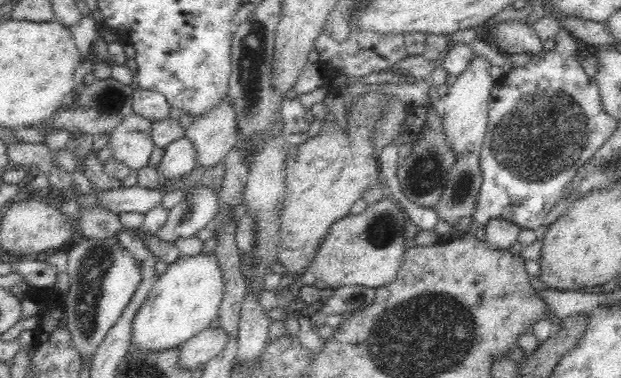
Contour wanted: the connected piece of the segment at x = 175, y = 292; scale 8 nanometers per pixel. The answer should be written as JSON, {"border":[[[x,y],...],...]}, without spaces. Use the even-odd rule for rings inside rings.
{"border":[[[198,253],[192,256],[180,256],[174,263],[169,264],[164,273],[154,283],[152,291],[148,293],[146,301],[136,311],[132,321],[132,337],[130,346],[136,347],[136,351],[164,351],[182,345],[199,331],[209,327],[212,319],[219,317],[219,307],[224,295],[224,278],[218,269],[218,258],[216,255]]]}

